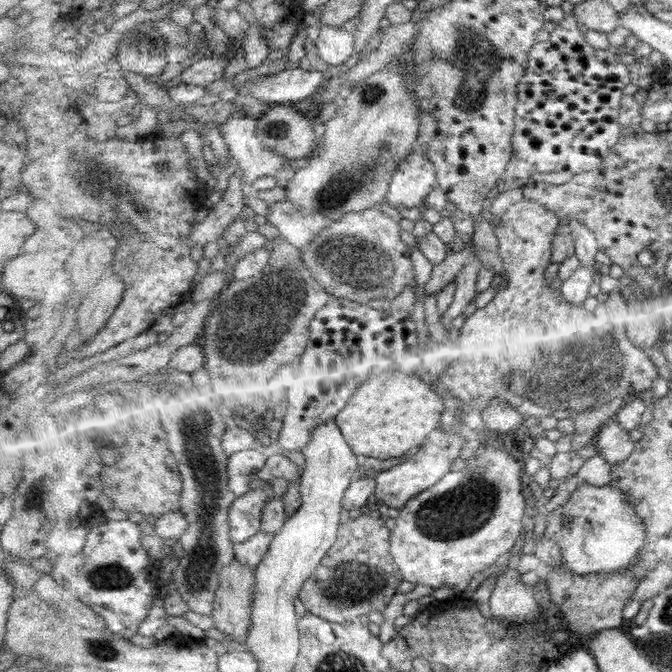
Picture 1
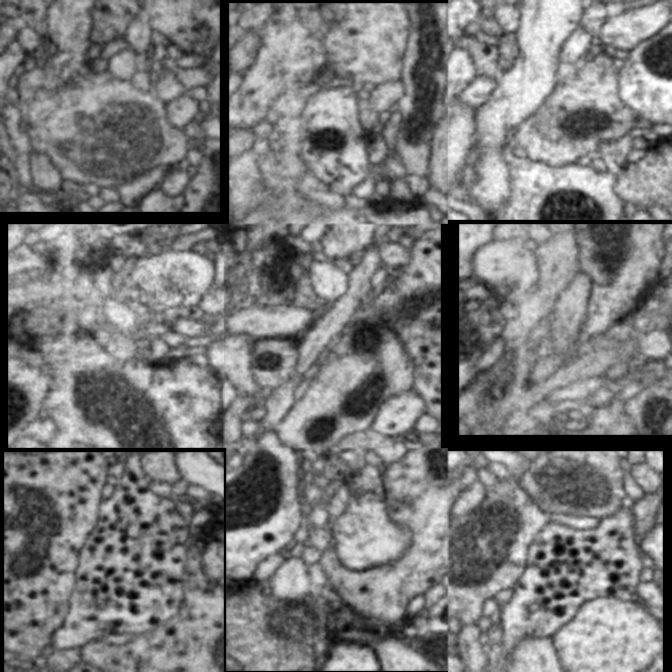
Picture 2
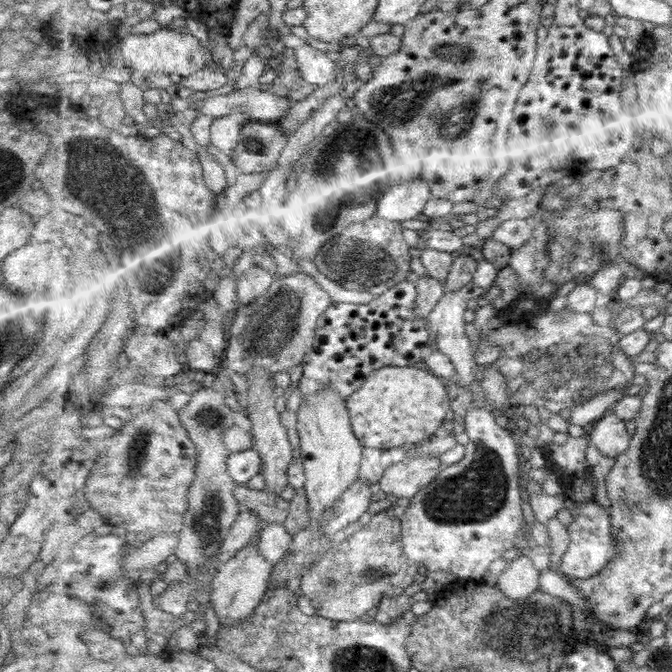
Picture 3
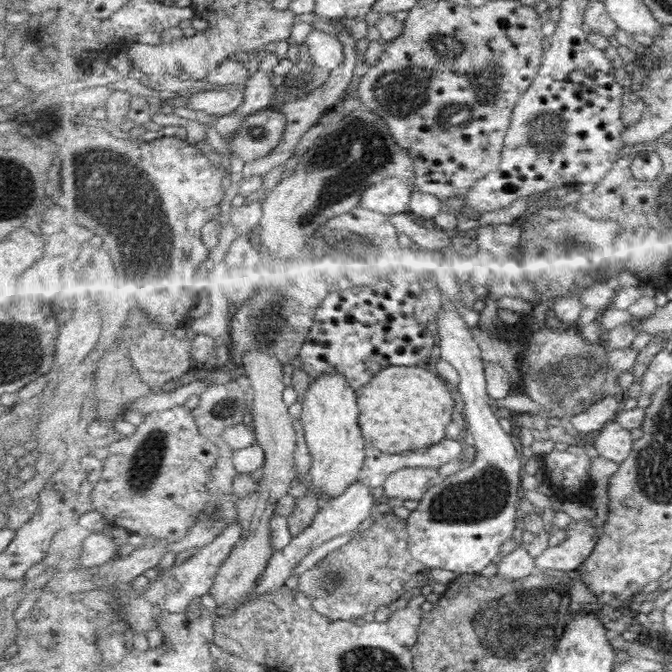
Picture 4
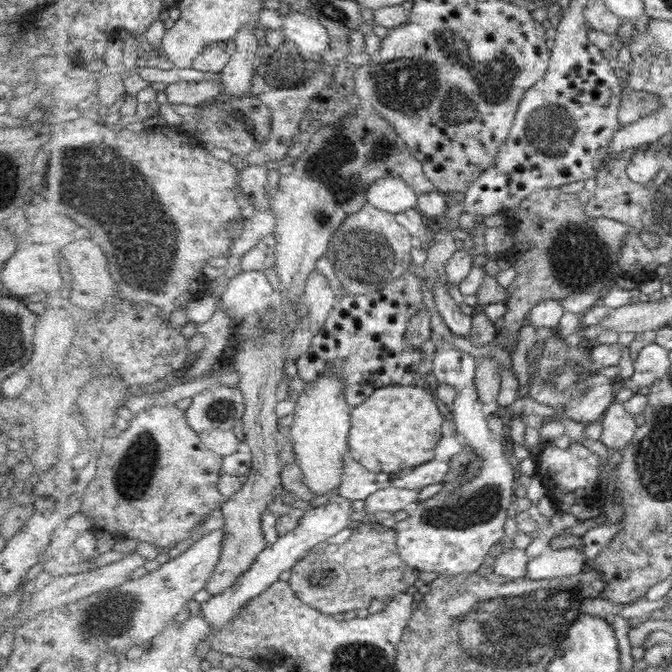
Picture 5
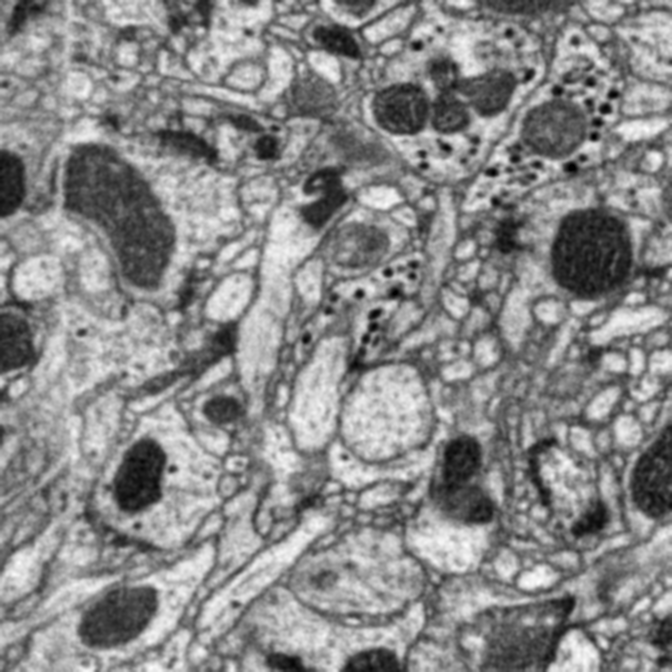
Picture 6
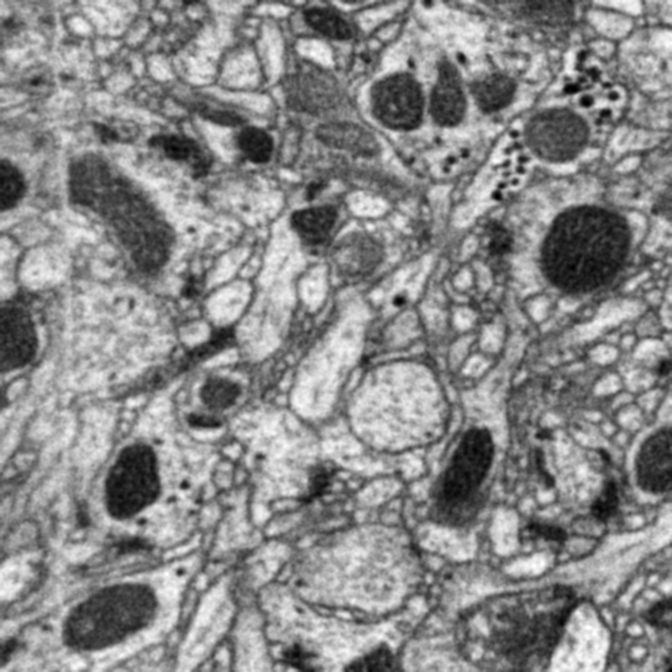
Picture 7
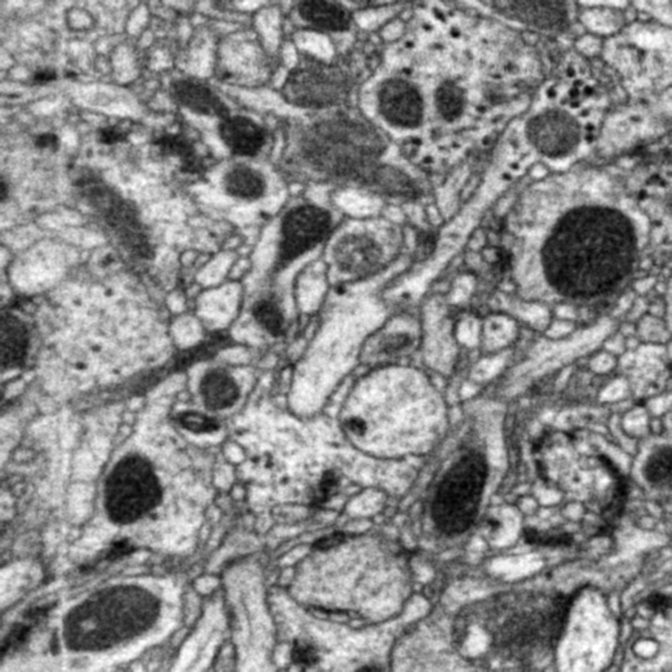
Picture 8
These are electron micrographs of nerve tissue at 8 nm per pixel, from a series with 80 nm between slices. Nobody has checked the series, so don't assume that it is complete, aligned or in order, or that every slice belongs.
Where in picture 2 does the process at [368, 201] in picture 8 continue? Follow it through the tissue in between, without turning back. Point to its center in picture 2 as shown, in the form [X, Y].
[400, 416]

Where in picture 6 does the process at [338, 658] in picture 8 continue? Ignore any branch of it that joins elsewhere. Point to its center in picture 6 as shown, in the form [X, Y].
[364, 666]

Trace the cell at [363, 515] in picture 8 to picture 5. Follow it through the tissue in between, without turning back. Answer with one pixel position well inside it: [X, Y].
[391, 500]

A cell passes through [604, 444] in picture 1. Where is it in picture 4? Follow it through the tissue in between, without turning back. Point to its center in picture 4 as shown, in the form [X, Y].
[613, 443]

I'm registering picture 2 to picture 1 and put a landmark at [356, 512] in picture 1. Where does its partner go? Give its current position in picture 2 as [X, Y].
[582, 55]

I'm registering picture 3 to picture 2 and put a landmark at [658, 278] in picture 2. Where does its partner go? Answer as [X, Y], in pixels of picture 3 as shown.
[204, 292]

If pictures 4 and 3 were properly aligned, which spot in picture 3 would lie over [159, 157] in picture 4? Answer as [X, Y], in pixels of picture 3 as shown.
[153, 155]

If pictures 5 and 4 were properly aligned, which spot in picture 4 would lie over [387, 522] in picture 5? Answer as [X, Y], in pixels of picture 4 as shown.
[400, 512]

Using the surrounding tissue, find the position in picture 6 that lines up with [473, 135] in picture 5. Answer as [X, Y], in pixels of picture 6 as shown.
[469, 141]

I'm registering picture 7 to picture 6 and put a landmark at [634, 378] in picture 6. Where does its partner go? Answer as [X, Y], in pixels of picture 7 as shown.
[627, 369]

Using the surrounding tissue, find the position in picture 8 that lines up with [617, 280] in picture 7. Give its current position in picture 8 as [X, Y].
[621, 284]

